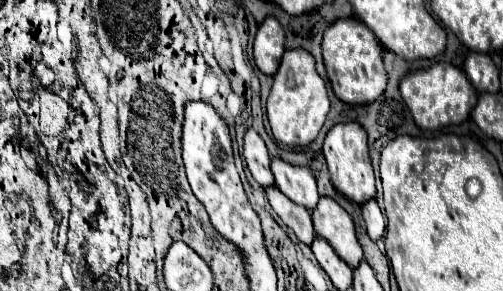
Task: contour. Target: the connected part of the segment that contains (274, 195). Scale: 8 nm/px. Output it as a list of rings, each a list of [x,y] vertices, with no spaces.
[[[274,185],[266,189],[266,197],[276,215],[296,233],[298,241],[310,245],[316,237],[310,211],[306,211],[302,205],[296,205],[294,201],[288,201],[288,197],[284,197],[284,193],[280,193],[280,189],[276,189]]]

